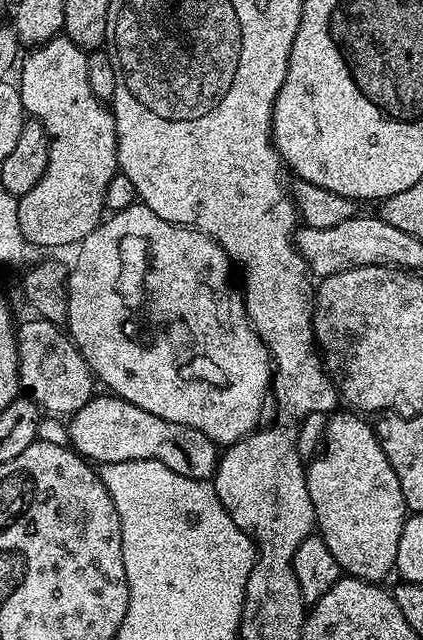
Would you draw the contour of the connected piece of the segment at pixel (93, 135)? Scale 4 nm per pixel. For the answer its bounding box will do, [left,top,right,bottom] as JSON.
[17,35,119,246]

